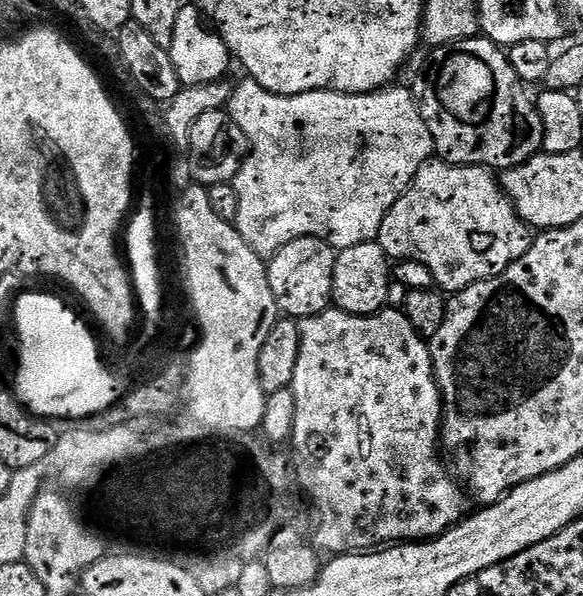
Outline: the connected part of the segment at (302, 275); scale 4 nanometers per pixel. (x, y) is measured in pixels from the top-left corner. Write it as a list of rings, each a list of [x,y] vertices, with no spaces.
[[[295,238],[267,259],[270,292],[276,297],[276,308],[281,315],[299,320],[318,316],[333,305],[332,285],[337,251],[321,238]]]

